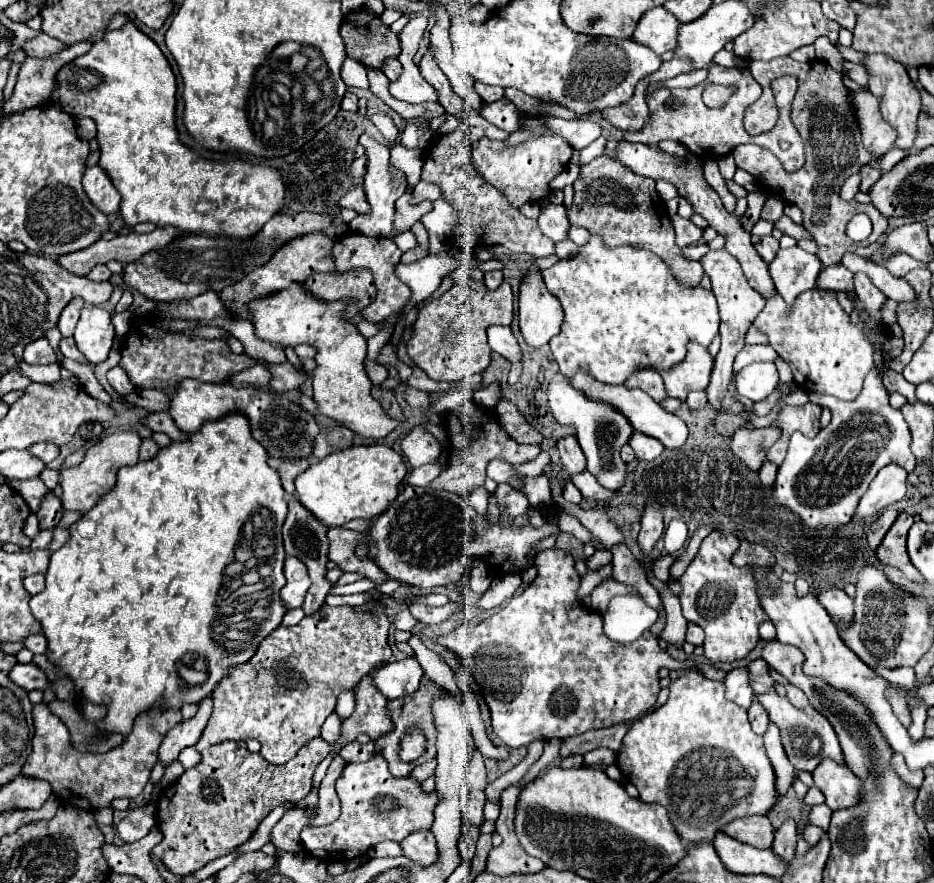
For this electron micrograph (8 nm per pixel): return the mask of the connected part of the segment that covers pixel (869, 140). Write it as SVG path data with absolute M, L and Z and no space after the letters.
M856 92L856 114L862 126L862 140L874 152L874 158L886 154L896 138L892 126L886 124L878 110L878 100L870 92Z

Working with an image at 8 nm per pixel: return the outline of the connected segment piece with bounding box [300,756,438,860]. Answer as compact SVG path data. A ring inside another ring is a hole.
M374 756L362 764L346 764L336 780L342 814L336 822L314 830L302 830L302 846L320 860L352 860L366 854L372 846L384 840L404 840L412 830L432 826L432 812L438 804L436 792L424 794L412 778L394 778L388 772L388 762Z

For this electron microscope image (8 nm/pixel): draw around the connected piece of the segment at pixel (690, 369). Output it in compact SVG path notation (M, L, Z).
M688 344L688 356L684 364L678 364L672 372L660 372L664 376L664 386L670 398L686 400L690 390L706 390L710 372L712 372L712 356L708 356L706 348L700 344Z

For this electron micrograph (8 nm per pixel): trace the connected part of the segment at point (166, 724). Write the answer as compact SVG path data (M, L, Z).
M44 702L34 706L34 726L36 734L32 738L32 754L22 768L22 774L32 778L42 778L52 784L52 790L76 808L98 810L110 806L114 798L130 798L134 800L144 790L144 780L150 778L150 770L158 760L158 746L164 734L182 720L180 710L168 708L158 710L150 708L148 712L140 712L134 720L132 732L124 738L124 742L104 754L80 752L74 748L70 740L68 726L54 715Z

